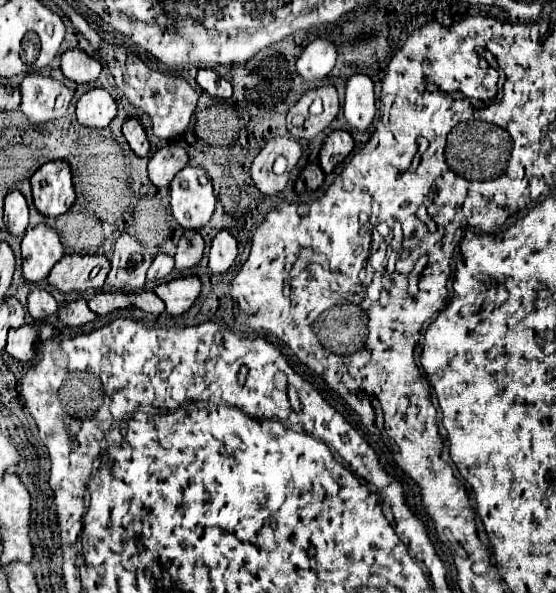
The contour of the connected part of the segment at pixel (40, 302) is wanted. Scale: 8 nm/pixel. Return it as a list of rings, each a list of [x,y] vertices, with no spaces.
[[[34,289],[28,295],[28,311],[36,321],[44,321],[48,315],[56,313],[56,309],[58,309],[58,303],[48,291]]]

